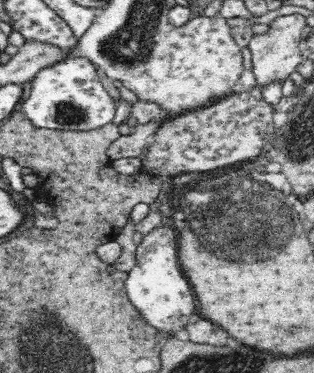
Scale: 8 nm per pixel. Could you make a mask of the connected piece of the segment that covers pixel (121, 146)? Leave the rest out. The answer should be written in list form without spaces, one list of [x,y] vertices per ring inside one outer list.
[[[158,120],[137,125],[131,134],[121,135],[110,144],[107,156],[113,161],[121,160],[121,158],[141,157],[149,144],[149,138],[156,132],[158,126]]]

